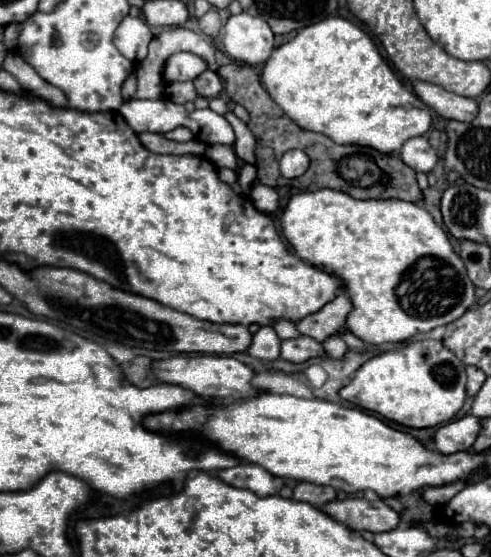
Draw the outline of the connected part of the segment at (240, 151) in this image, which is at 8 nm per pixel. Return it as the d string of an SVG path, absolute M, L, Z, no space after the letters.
M227 111L225 117L229 119L229 123L231 123L231 127L235 129L235 135L237 135L237 139L235 139L235 143L233 143L237 157L243 159L245 163L255 163L255 137L253 137L253 133L249 131L249 127L247 127L239 117L235 117L231 111Z

